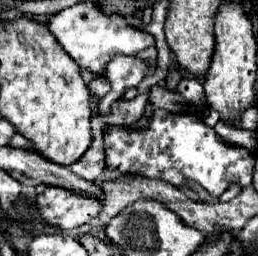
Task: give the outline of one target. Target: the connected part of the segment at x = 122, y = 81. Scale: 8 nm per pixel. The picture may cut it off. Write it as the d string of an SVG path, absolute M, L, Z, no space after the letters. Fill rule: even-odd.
M114 56L106 64L106 78L111 90L100 100L100 112L108 114L110 105L120 98L120 94L126 88L138 86L148 74L154 74L154 68L148 68L144 62L140 62L134 56Z

